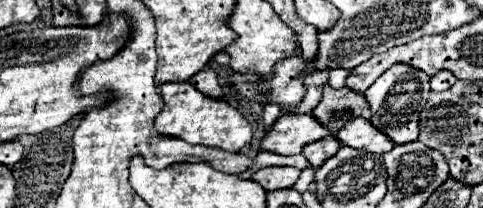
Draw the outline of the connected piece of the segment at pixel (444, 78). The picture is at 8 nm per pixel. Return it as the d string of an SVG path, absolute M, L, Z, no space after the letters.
M441 70L441 72L437 72L437 74L431 76L429 86L431 86L431 90L447 90L447 88L451 88L455 82L457 82L457 78L451 76L449 70Z

